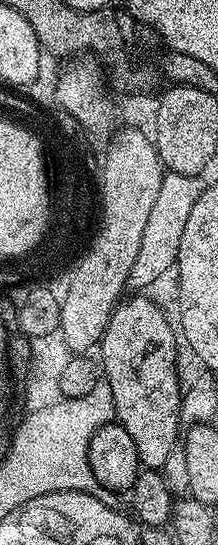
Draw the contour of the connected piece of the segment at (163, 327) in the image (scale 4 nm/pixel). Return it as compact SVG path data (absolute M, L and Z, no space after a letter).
M135 293L124 298L115 308L101 338L101 349L107 354L107 370L113 382L113 401L115 402L115 419L133 437L137 445L137 457L140 464L147 469L162 469L169 453L177 448L181 439L180 398L181 371L176 364L175 336L176 328L171 323L166 310L155 311L150 305L150 298L143 293Z

